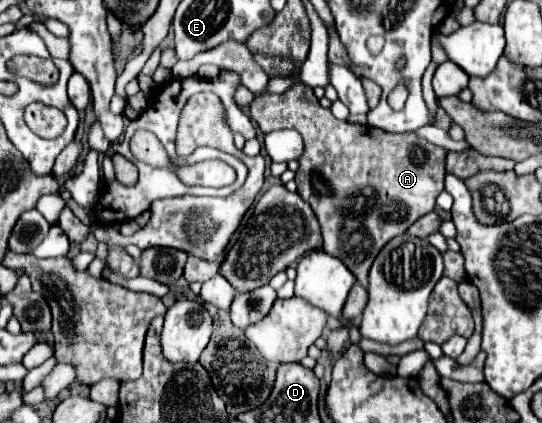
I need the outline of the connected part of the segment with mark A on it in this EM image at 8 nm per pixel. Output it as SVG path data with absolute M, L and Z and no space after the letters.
M294 85L282 95L266 95L254 99L250 105L250 115L264 134L276 129L294 129L302 135L304 153L298 159L300 167L296 171L298 193L306 203L310 203L320 221L324 251L338 257L356 275L362 287L368 287L368 271L378 251L390 239L404 235L416 219L434 209L436 197L444 189L446 151L424 139L418 139L414 133L398 135L378 131L370 125L352 125L348 121L338 121L330 109L324 109L318 103L312 87L308 85Z

